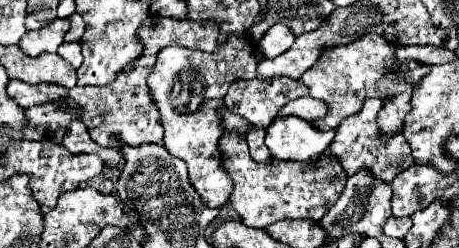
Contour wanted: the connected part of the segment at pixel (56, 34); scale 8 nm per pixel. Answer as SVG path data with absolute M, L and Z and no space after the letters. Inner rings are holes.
M56 18L54 22L36 32L26 32L24 38L18 42L18 46L32 58L44 52L56 52L58 46L64 42L64 34L68 32L68 28L70 28L68 20Z

